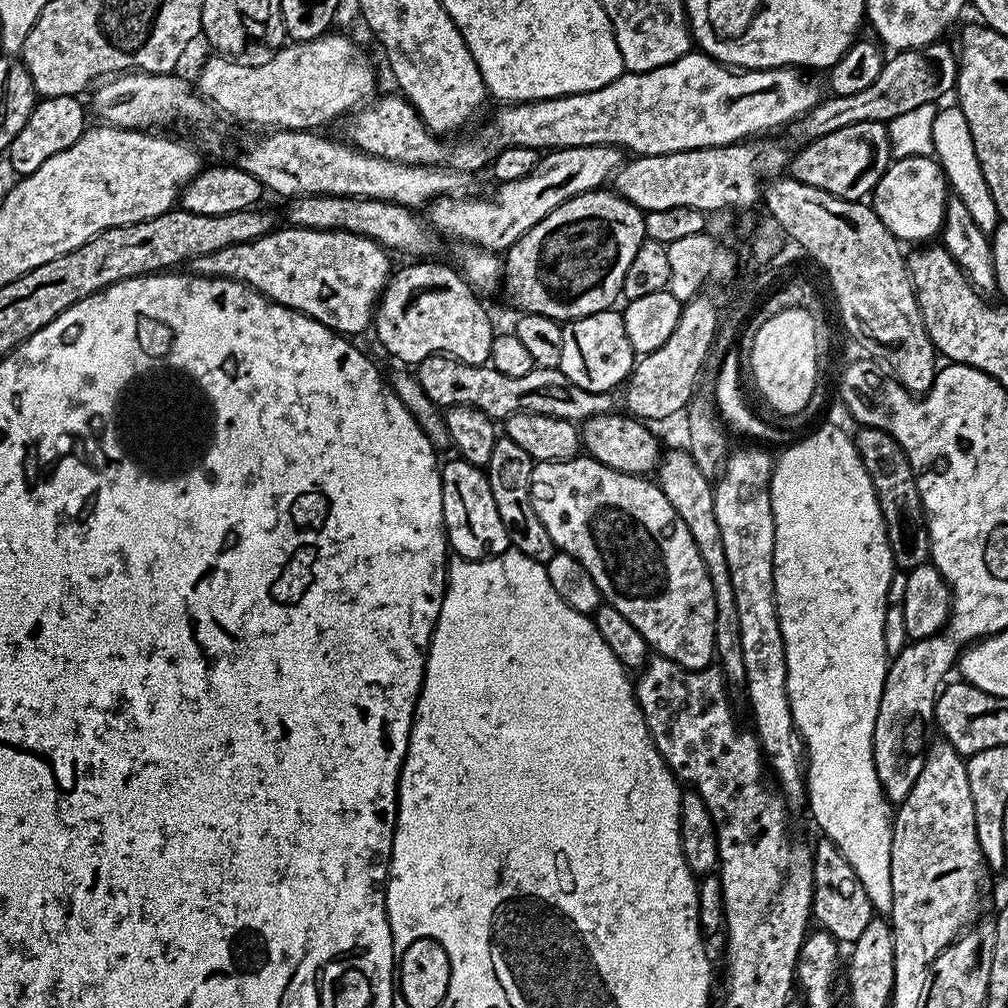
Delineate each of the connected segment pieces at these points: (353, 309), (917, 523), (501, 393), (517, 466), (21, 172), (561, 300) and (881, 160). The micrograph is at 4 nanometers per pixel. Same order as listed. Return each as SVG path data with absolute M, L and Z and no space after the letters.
M280 226L275 232L267 232L262 238L225 246L222 250L214 250L212 254L202 254L191 261L190 268L197 276L225 276L228 280L248 284L276 304L306 314L322 322L333 332L353 334L352 332L364 332L367 328L369 331L373 323L380 295L394 271L394 264L388 261L388 256L390 257L389 249L383 244L354 232Z
M863 426L855 430L856 449L862 458L862 466L866 466L866 474L870 474L870 482L874 486L882 510L893 565L897 569L911 570L929 563L932 547L928 520L924 516L922 498L918 494L918 482L910 466L910 458L906 458L902 446L889 432L884 432L881 428Z
M441 354L430 358L422 358L422 362L415 365L414 375L418 386L422 386L422 390L426 390L426 398L430 398L430 402L434 402L437 408L443 410L459 404L474 406L497 422L513 416L515 412L537 412L563 420L583 422L603 412L611 412L614 408L611 395L582 390L582 386L578 386L574 382L570 382L570 378L566 378L566 374L560 367L535 367L530 370L530 374L521 374L519 378L510 378L510 374L498 374L498 370L494 370L488 364L467 364L456 359L455 356Z
M497 435L494 450L490 450L490 462L486 466L486 475L490 482L490 494L494 494L494 506L498 506L498 518L502 518L502 526L506 526L509 545L515 551L526 554L526 558L534 558L534 562L547 565L550 558L558 551L554 538L550 538L550 530L542 526L542 518L532 505L530 486L534 462L522 446L510 442L506 435Z
M46 96L37 99L30 118L26 118L26 126L22 126L18 134L14 134L14 142L10 142L6 150L8 164L16 171L17 177L34 174L34 170L38 170L42 162L54 158L54 154L62 154L62 150L74 146L74 142L82 138L86 131L86 123L84 124L86 104L82 101L80 96Z
M612 190L583 192L550 210L542 222L526 230L507 248L502 260L502 288L512 295L520 310L537 312L551 320L567 322L607 312L616 299L621 299L626 270L630 270L630 262L634 262L634 254L638 254L638 246L645 238L644 213L638 206Z
M854 122L854 126L842 126L842 130L834 130L834 134L826 134L817 140L811 140L799 149L800 153L790 160L790 174L798 182L806 182L806 186L818 186L818 190L826 190L838 198L863 201L875 192L876 184L888 169L894 157L888 137L888 124L882 122Z

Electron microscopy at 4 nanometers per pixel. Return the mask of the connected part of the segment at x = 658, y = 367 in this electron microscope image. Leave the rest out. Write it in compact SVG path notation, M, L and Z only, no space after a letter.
M701 294L681 307L678 326L674 334L653 352L645 352L635 361L634 371L626 381L623 407L631 415L645 421L664 420L675 412L683 413L692 394L697 389L697 380L708 348L714 342L718 307L708 294Z

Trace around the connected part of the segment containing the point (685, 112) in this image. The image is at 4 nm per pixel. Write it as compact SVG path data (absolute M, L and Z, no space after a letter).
M689 50L673 64L658 66L649 72L625 71L614 82L598 90L582 94L559 96L549 100L529 100L527 104L509 103L485 122L484 128L477 130L465 140L456 140L452 148L435 132L431 132L416 113L414 106L403 96L381 95L375 102L361 107L355 113L356 121L348 128L347 139L363 152L374 154L403 164L435 164L456 168L460 172L479 173L479 168L487 169L490 161L507 148L526 146L537 150L555 150L574 146L594 146L612 144L615 148L627 150L637 156L661 156L671 152L689 152L695 148L722 148L745 138L756 138L759 132L771 128L780 129L806 114L822 99L820 88L799 68L754 68L733 70L729 65L713 60L699 50Z

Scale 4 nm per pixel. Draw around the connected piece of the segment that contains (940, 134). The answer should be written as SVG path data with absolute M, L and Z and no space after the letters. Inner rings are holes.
M950 104L950 106L941 107L937 111L932 123L932 142L933 155L940 161L945 181L955 199L962 202L981 230L989 234L994 232L996 225L1000 222L997 206L994 203L993 195L990 194L990 188L986 185L986 178L982 175L982 168L978 163L970 128L959 105Z

